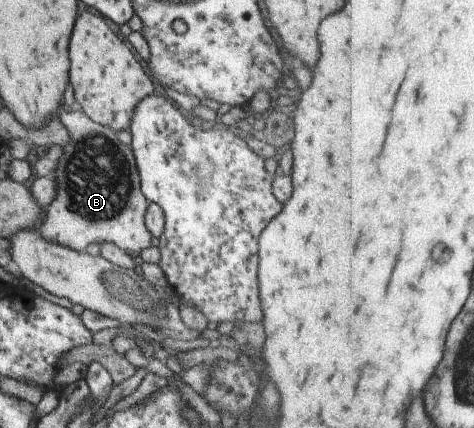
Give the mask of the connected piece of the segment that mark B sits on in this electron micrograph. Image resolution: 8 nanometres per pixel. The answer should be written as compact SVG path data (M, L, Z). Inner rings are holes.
M59 107L57 116L70 134L70 143L64 147L58 169L53 173L57 181L57 196L44 209L45 219L39 233L45 240L84 252L90 243L110 242L137 258L148 249L153 235L145 224L149 202L141 190L141 179L130 145L118 139L118 132L92 121L84 112L73 112Z

